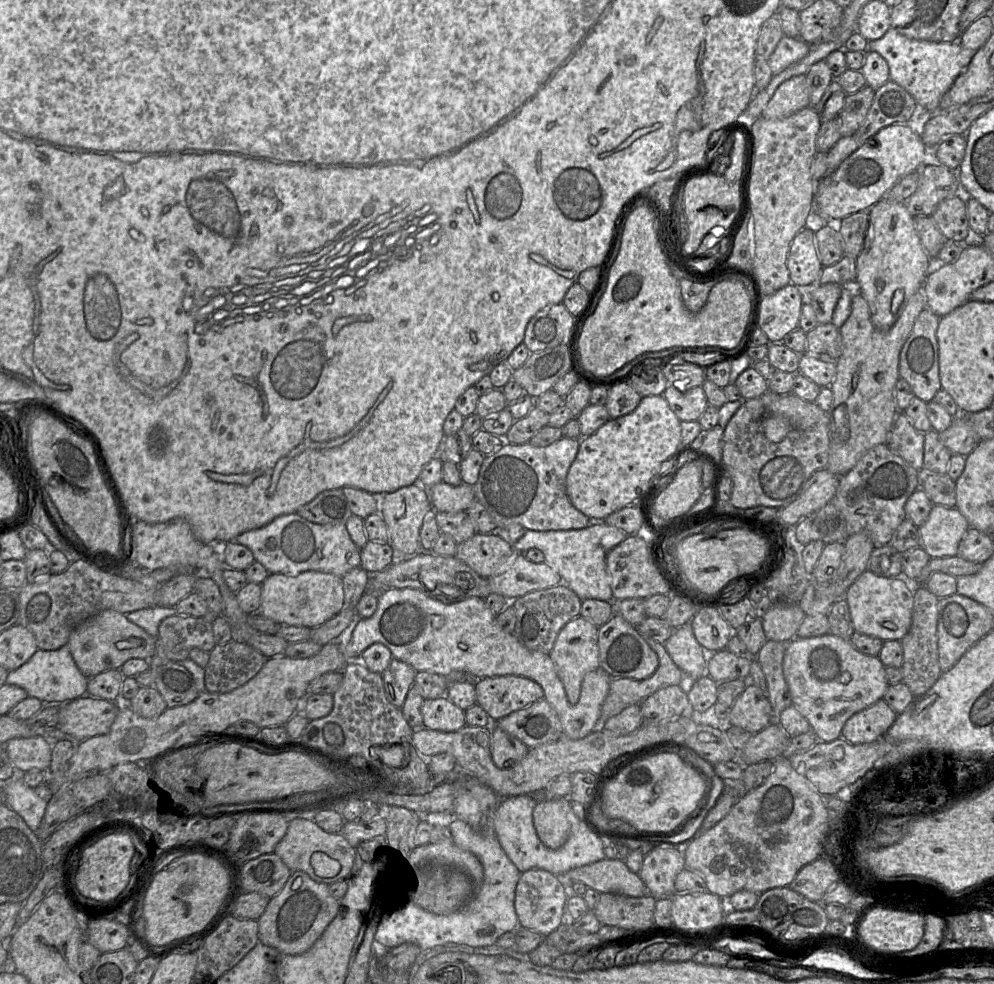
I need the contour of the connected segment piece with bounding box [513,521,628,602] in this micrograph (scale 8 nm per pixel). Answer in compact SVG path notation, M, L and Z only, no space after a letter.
M593 521L583 529L535 531L527 530L514 544L516 553L524 554L531 548L537 548L544 553L545 561L561 576L562 582L574 591L583 601L597 599L613 602L610 577L607 572L607 554L619 545L628 535L604 521Z

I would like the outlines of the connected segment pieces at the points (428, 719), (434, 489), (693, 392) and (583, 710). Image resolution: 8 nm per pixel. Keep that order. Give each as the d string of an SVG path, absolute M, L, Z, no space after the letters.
M446 696L424 699L421 707L425 728L442 732L454 732L466 724L465 711L452 703Z
M441 481L429 488L429 498L436 512L466 511L475 501L474 487L466 483L453 486Z
M667 381L663 397L680 421L698 421L708 406L702 386L680 391Z
M390 588L390 589L381 591L378 594L378 606L376 611L373 613L371 617L366 619L360 619L358 621L357 625L355 626L352 632L350 641L347 643L345 647L343 647L343 655L346 659L346 662L353 661L353 660L360 661L360 656L363 653L363 651L374 643L381 643L385 645L391 651L393 658L396 658L398 660L401 660L409 664L416 671L426 671L429 673L437 673L442 676L447 676L449 673L453 671L466 671L470 673L472 676L474 676L476 679L481 679L484 677L505 676L505 675L515 675L515 676L523 676L523 677L529 678L537 682L543 688L544 699L555 709L559 717L559 720L562 724L563 737L566 737L572 740L578 740L578 739L584 738L587 735L589 735L591 732L593 732L596 728L598 728L601 724L601 710L602 710L603 703L608 695L612 677L601 667L588 672L583 678L583 681L581 684L581 693L580 693L578 702L576 704L571 704L567 699L564 685L557 674L555 665L550 655L526 648L514 636L514 634L507 633L504 630L502 630L502 628L498 625L496 621L496 615L494 615L491 609L487 606L485 598L483 599L479 597L470 597L456 603L444 604L415 588Z

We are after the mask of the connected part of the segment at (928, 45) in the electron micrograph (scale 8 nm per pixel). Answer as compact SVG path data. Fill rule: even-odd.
M890 28L884 36L868 43L868 50L879 53L888 63L890 80L902 86L915 99L918 107L923 112L934 113L939 109L939 104L944 94L953 85L956 78L968 67L976 51L964 47L956 42L933 42L909 38L896 29Z

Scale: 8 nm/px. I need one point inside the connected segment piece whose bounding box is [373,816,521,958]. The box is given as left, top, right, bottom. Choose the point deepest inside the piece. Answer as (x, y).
(491, 912)

